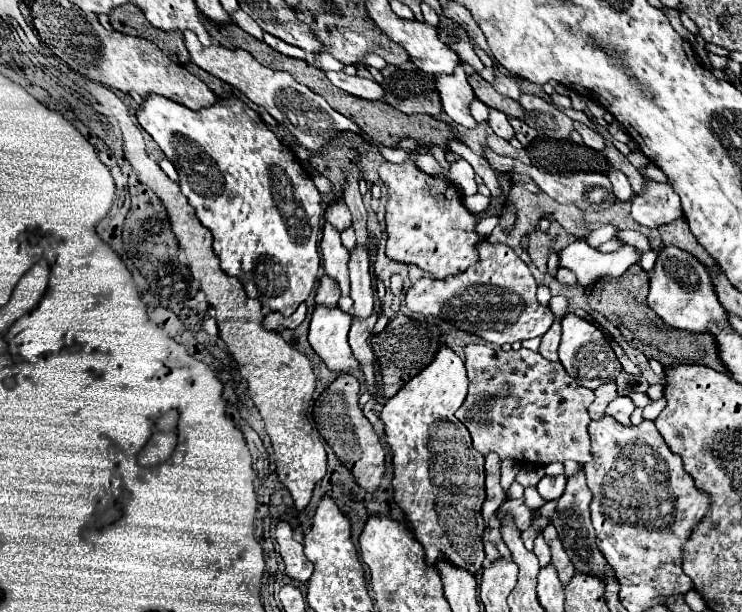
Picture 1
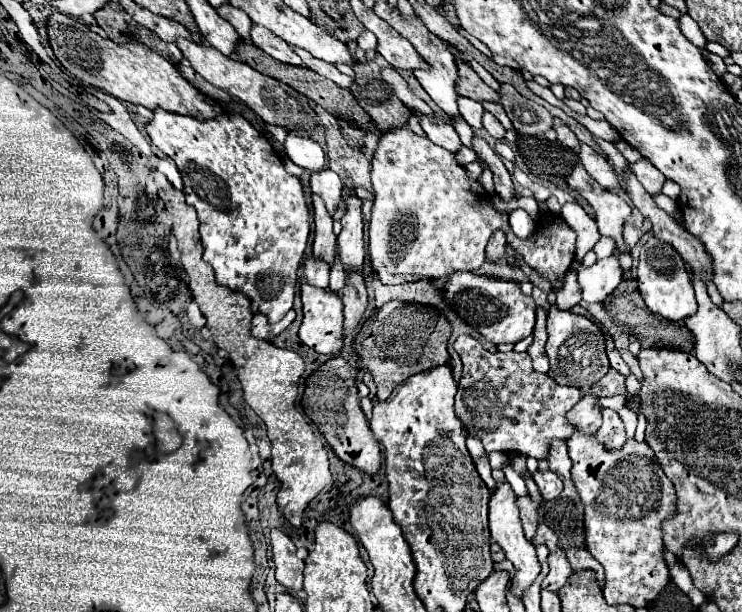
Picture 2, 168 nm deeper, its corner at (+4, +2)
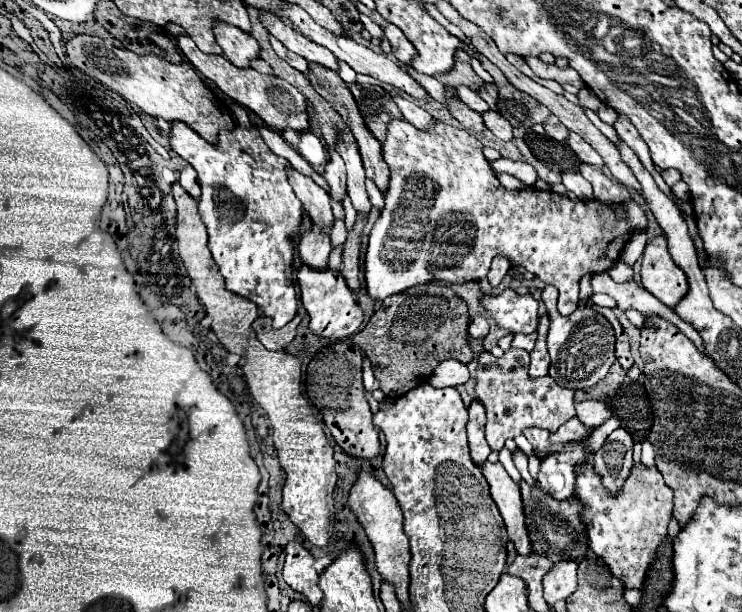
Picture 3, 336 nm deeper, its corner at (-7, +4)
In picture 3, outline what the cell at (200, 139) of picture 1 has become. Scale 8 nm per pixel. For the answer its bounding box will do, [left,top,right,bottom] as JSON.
[170,123,302,329]

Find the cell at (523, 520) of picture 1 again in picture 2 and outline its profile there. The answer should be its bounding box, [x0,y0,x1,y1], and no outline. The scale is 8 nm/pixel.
[517,497,541,539]

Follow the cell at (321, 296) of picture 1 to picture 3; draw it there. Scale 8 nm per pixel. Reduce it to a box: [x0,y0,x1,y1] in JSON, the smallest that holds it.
[298,231,332,269]

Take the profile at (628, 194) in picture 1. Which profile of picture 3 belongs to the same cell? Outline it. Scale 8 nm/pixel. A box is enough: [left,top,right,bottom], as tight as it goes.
[566,131,604,167]

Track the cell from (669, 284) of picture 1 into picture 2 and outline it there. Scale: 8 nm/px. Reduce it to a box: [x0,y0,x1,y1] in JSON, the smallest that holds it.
[637,237,697,323]

